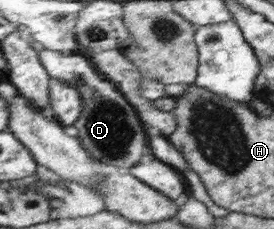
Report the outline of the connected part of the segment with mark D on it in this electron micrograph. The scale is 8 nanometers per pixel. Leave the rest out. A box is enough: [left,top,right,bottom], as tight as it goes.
[34,45,150,168]

